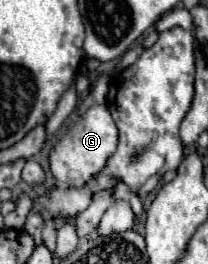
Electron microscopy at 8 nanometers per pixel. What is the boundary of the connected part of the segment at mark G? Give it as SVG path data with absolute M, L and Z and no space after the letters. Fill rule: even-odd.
M91 105L55 143L49 153L49 169L61 183L83 187L101 167L105 167L109 155L117 149L117 127L105 105Z

